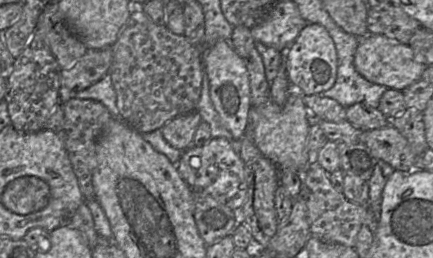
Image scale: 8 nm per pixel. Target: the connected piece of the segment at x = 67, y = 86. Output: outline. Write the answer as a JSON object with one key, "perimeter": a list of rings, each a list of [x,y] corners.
{"perimeter":[[[112,47],[88,49],[71,68],[61,69],[59,104],[100,80],[112,64]]]}

